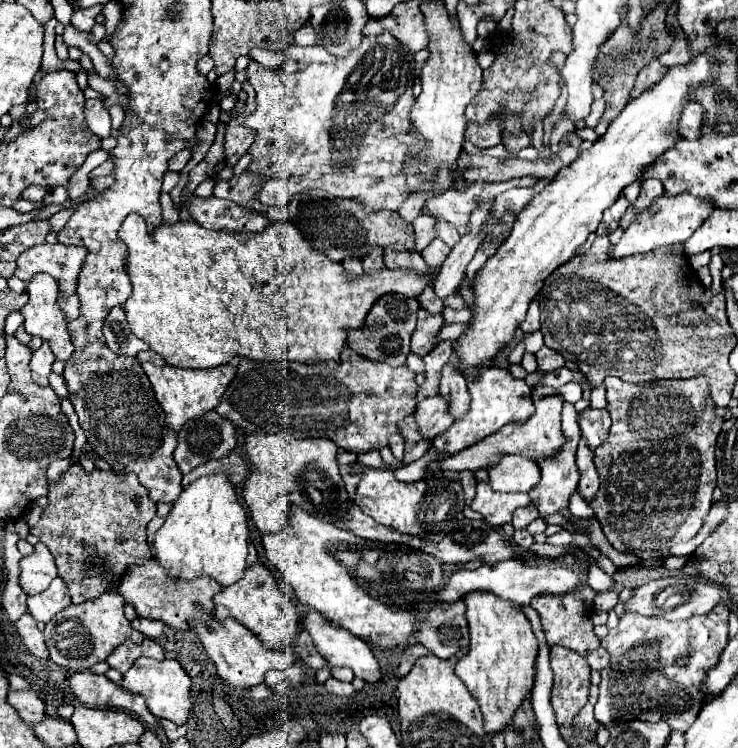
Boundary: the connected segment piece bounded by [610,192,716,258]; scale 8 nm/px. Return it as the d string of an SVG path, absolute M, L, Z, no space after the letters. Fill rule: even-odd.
M680 192L676 196L668 196L668 194L658 196L654 200L654 208L656 208L656 214L650 214L650 212L638 214L638 218L626 228L622 240L616 246L612 246L610 256L620 258L620 256L638 254L638 252L640 254L650 252L654 248L668 246L668 244L682 244L714 212L716 206L712 206L712 200L708 198L698 198L698 196L692 196L690 192Z

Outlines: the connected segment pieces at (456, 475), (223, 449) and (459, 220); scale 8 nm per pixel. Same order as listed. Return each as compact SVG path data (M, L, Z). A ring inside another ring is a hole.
M446 472L446 478L462 482L464 492L466 492L466 504L470 504L470 500L474 498L474 492L476 492L476 478L474 478L474 474L472 472Z
M208 410L204 416L196 420L188 420L184 428L178 432L178 446L174 450L174 460L180 468L182 474L190 472L192 468L214 460L214 458L224 458L232 448L236 446L236 428L230 420L222 420L222 416L216 410Z
M470 184L470 188L464 190L460 200L456 196L456 190L448 190L446 196L428 200L428 204L424 206L424 212L432 214L434 218L444 218L445 221L455 226L461 236L467 234L470 214L478 206L478 190L474 190L472 186L478 188L478 184Z

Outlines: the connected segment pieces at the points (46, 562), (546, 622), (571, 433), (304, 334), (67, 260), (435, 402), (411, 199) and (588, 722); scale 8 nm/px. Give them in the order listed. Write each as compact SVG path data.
M42 542L34 546L32 556L20 560L20 586L28 596L44 592L56 576L54 558Z
M582 586L580 590L570 592L568 596L538 596L532 600L532 608L540 614L548 646L554 646L554 644L566 646L585 658L592 670L600 672L610 664L610 656L600 646L600 640L592 630L594 624L590 622L590 614L594 612L594 608L592 608L594 596L596 596L596 592L590 586Z
M564 402L564 408L562 408L562 430L564 430L564 438L566 438L564 448L560 450L560 454L552 456L552 458L538 460L538 466L542 470L542 478L528 492L542 518L546 514L560 512L562 510L562 500L570 500L570 496L578 488L578 468L574 464L574 456L576 456L576 448L578 448L578 442L580 442L580 426L578 426L578 412L576 412L574 404L570 404L570 402Z
M128 214L128 218L124 220L122 228L120 228L120 240L126 244L128 248L128 256L126 256L126 272L130 276L132 282L132 296L126 300L124 304L124 312L130 324L130 330L144 340L150 350L158 352L160 356L164 356L166 364L170 366L178 366L178 368L212 368L212 366L220 366L224 362L230 362L236 354L240 356L248 356L252 360L296 360L296 362L316 362L316 360L338 360L340 358L340 350L344 348L346 342L346 332L344 328L358 328L364 322L364 316L368 314L370 306L384 294L388 292L398 292L404 294L408 298L418 298L420 292L424 292L424 288L428 284L432 284L436 280L436 272L440 272L440 268L430 268L430 276L420 276L418 272L406 270L406 268L380 268L376 272L364 272L362 276L356 276L348 270L344 270L344 266L340 262L330 260L324 252L316 250L312 246L310 240L304 238L304 234L292 224L292 222L270 222L262 232L212 232L206 228L200 228L200 224L196 224L194 220L178 220L176 224L162 224L158 228L154 228L152 232L146 230L146 222L142 216L138 214Z
M64 244L32 246L28 252L18 256L14 276L28 282L34 274L46 272L58 280L60 292L70 296L78 288L78 274L84 264L84 256L88 256L88 250L78 246Z
M440 394L422 400L414 418L420 426L420 434L426 438L434 438L454 424L452 414L448 412L448 402Z
M411 194L398 208L398 214L408 220L408 224L413 222L420 214L422 214L422 194Z
M592 685L586 705L580 710L580 714L574 718L574 724L576 724L576 726L580 726L580 728L586 726L586 728L592 728L592 730L596 732L598 722L596 722L596 718L594 718L594 706L597 702L598 694L598 686Z

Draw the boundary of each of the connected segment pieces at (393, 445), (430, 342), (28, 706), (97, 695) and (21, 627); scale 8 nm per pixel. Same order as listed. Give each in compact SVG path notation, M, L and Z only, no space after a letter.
M396 434L396 436L390 438L390 450L392 450L394 458L398 462L402 462L402 458L404 458L404 438L400 434Z
M426 310L418 312L418 324L412 334L412 350L426 356L438 344L438 332L444 326L442 314L430 314Z
M10 690L8 704L16 708L16 712L26 724L34 724L44 718L44 702L36 696L34 690L18 690L18 692Z
M90 670L76 672L70 678L70 688L76 694L76 698L86 706L100 706L100 708L122 708L126 712L138 714L140 720L156 728L160 726L158 718L146 708L146 700L140 694L124 692L118 684L110 682L104 674L92 674Z
M26 612L18 622L16 622L16 630L24 642L24 646L38 658L46 660L48 658L48 650L44 644L44 636L42 632L36 628L36 620Z

